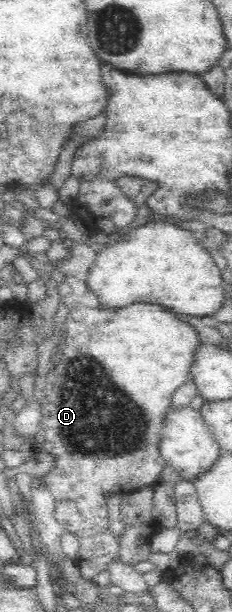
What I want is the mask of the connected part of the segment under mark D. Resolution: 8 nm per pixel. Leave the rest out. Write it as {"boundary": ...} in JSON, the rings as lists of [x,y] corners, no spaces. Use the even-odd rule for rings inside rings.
{"boundary":[[[133,303],[133,306],[125,306],[125,310],[108,310],[101,307],[87,307],[80,305],[79,308],[70,310],[69,315],[64,321],[64,337],[66,346],[64,347],[61,362],[58,362],[55,369],[46,376],[46,386],[41,402],[43,441],[29,443],[31,452],[46,452],[53,457],[52,467],[42,476],[41,480],[45,483],[47,490],[53,495],[55,500],[55,510],[53,516],[65,531],[73,533],[80,542],[80,550],[76,556],[76,563],[79,566],[81,575],[87,580],[91,580],[99,572],[106,571],[111,562],[121,560],[121,551],[118,539],[113,536],[109,529],[107,510],[109,510],[109,496],[119,496],[119,494],[129,494],[143,487],[157,483],[161,470],[165,468],[165,459],[159,452],[159,442],[164,434],[165,424],[168,418],[169,408],[171,407],[172,397],[175,392],[186,384],[191,378],[191,370],[196,362],[197,350],[200,348],[201,341],[199,332],[189,323],[182,322],[176,314],[165,307],[153,303]],[[127,400],[137,404],[137,408],[127,408]]]}

